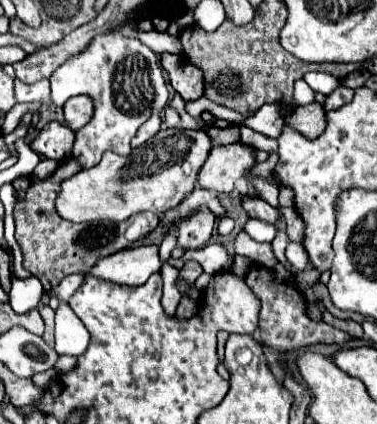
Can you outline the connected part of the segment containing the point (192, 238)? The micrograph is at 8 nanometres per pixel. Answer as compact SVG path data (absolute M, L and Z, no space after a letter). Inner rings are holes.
M202 207L196 211L196 215L182 219L178 225L178 247L180 249L202 249L214 229L214 215Z

